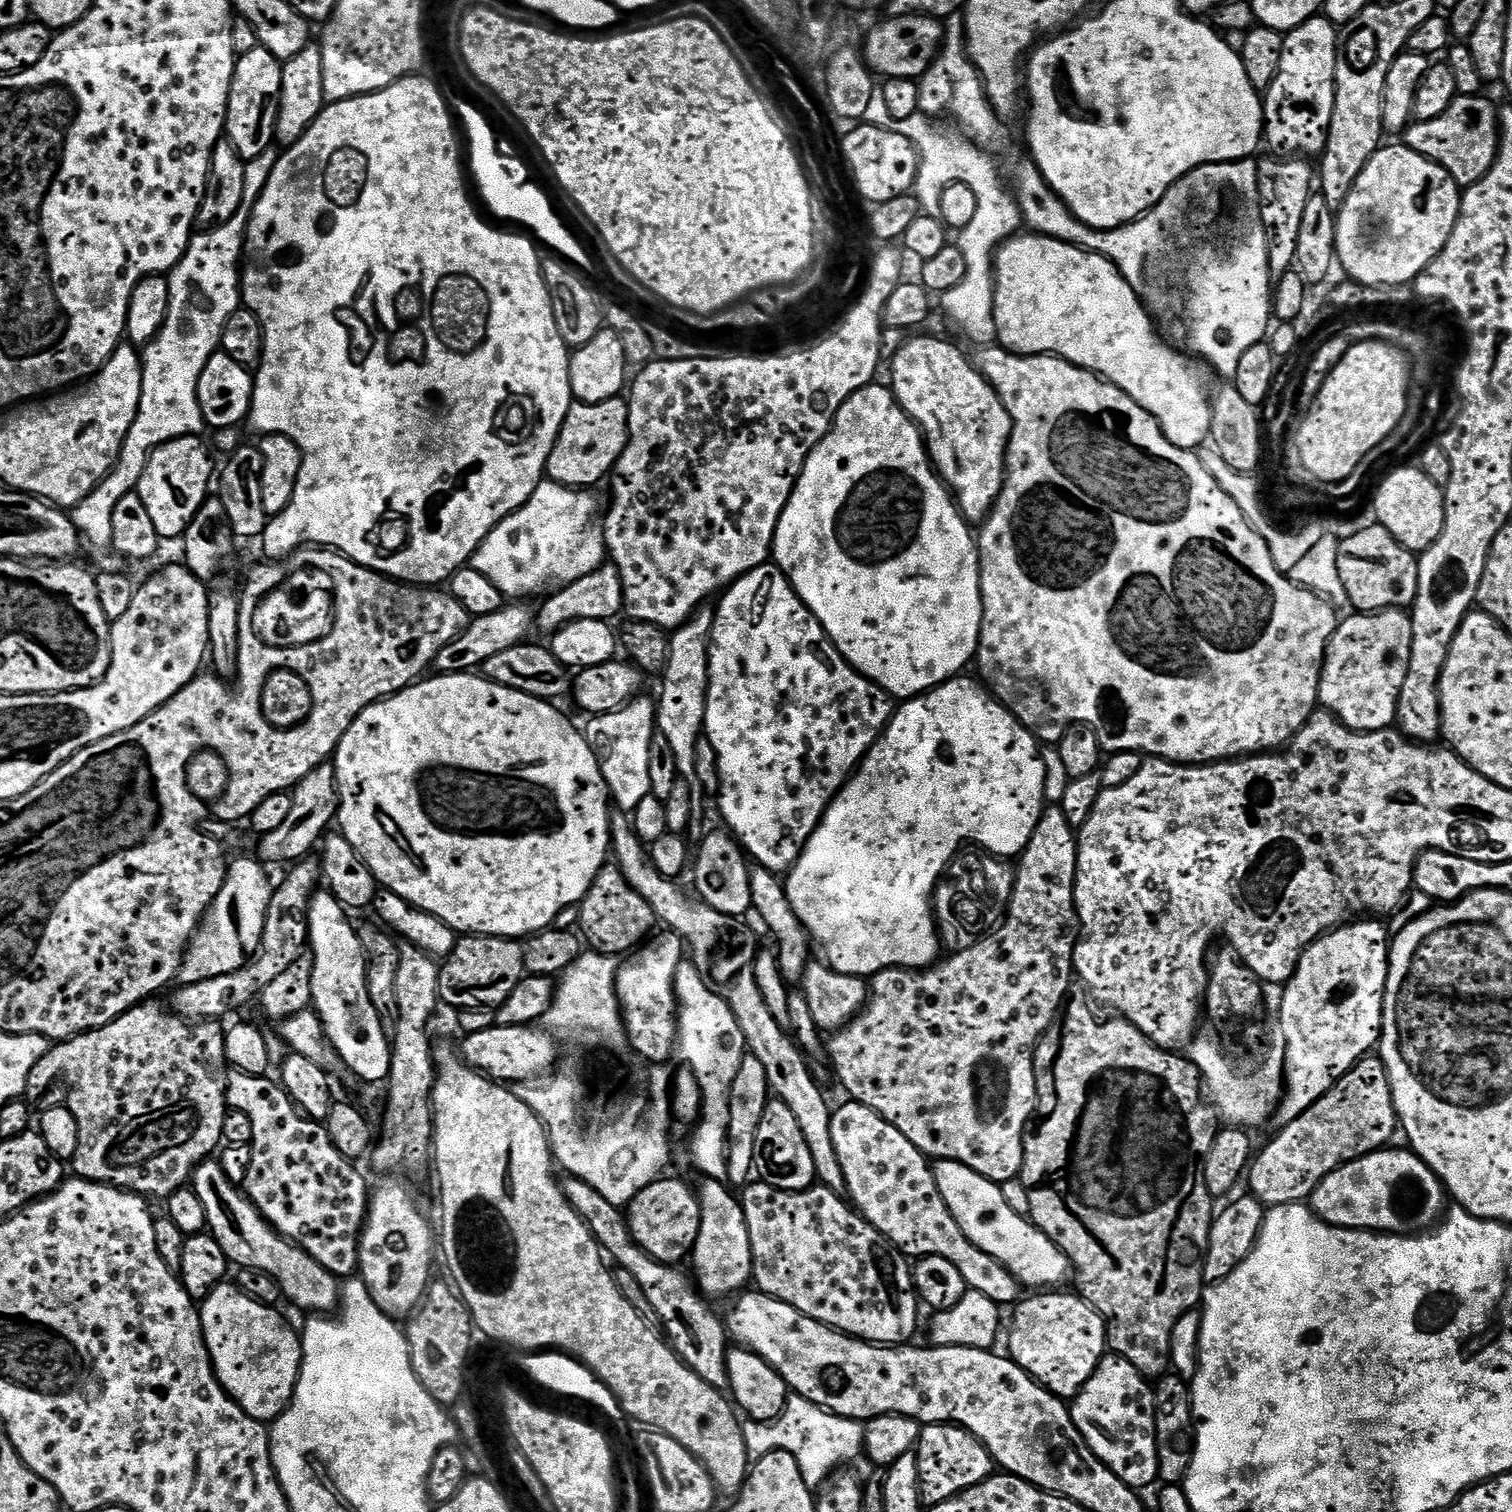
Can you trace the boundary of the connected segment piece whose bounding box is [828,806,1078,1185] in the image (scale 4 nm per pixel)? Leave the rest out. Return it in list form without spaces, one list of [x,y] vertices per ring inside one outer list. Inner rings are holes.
[[[1045,807],[1038,826],[1034,826],[1030,842],[1019,853],[1020,865],[1016,868],[1016,881],[1012,884],[1012,897],[1008,900],[1008,917],[989,936],[984,936],[977,944],[954,953],[949,960],[941,959],[926,968],[887,968],[877,972],[870,980],[868,1003],[847,1026],[839,1032],[831,1033],[829,1039],[832,1041],[828,1044],[828,1056],[836,1067],[836,1076],[840,1079],[841,1086],[852,1095],[849,1097],[855,1103],[866,1106],[886,1118],[886,1122],[902,1130],[902,1134],[906,1134],[906,1138],[914,1142],[916,1149],[933,1161],[956,1160],[998,1185],[1017,1179],[1022,1170],[1024,1129],[1028,1127],[1032,1113],[1036,1111],[1036,1043],[1056,1019],[1069,995],[1068,983],[1074,980],[1072,951],[1076,949],[1078,939],[1074,898],[1077,839],[1077,833],[1070,826],[1070,822],[1066,822],[1066,814],[1062,814],[1060,807]]]

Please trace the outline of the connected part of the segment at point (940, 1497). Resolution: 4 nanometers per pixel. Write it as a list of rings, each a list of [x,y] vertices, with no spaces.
[[[958,1424],[923,1425],[914,1451],[918,1462],[920,1497],[928,1506],[941,1504],[967,1488],[978,1486],[994,1472],[994,1461],[986,1446]]]

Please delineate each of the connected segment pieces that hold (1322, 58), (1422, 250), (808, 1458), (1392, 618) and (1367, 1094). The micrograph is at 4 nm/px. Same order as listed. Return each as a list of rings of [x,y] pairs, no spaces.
[[[1317,14],[1285,35],[1278,74],[1262,96],[1263,143],[1276,151],[1273,153],[1316,158],[1324,151],[1336,97],[1336,32],[1337,25],[1331,24],[1327,16]]]
[[[1396,142],[1382,146],[1366,162],[1362,174],[1354,182],[1344,204],[1336,212],[1336,260],[1344,267],[1344,276],[1366,287],[1412,284],[1430,266],[1435,256],[1446,246],[1460,213],[1461,189],[1434,162],[1422,154]]]
[[[795,1394],[789,1395],[777,1420],[745,1419],[743,1426],[742,1438],[746,1442],[749,1461],[766,1458],[766,1454],[776,1450],[786,1450],[794,1454],[794,1462],[798,1462],[798,1470],[802,1470],[802,1482],[813,1490],[823,1488],[824,1481],[833,1472],[851,1465],[848,1463],[864,1452],[864,1424],[861,1421],[827,1412],[822,1406]]]
[[[1399,608],[1351,615],[1345,620],[1343,617],[1337,623],[1336,632],[1324,652],[1324,668],[1320,671],[1319,707],[1325,712],[1333,712],[1355,732],[1377,732],[1383,728],[1391,728],[1396,724],[1398,694],[1402,694],[1402,682],[1406,682],[1406,670],[1410,670],[1412,617]]]
[[[1365,1058],[1357,1062],[1338,1083],[1331,1088],[1310,1110],[1306,1110],[1294,1122],[1279,1129],[1276,1137],[1255,1153],[1254,1159],[1246,1173],[1247,1191],[1265,1206],[1278,1204],[1298,1204],[1307,1201],[1312,1191],[1334,1170],[1350,1163],[1360,1156],[1381,1151],[1389,1143],[1392,1135],[1398,1132],[1396,1107],[1390,1090],[1390,1078],[1386,1066],[1378,1058]]]

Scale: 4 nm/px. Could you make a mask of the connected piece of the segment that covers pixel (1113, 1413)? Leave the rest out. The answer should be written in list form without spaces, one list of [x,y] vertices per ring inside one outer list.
[[[1105,1354],[1092,1377],[1071,1401],[1072,1421],[1093,1454],[1122,1482],[1145,1490],[1158,1480],[1158,1446],[1154,1430],[1154,1388],[1126,1358]]]

